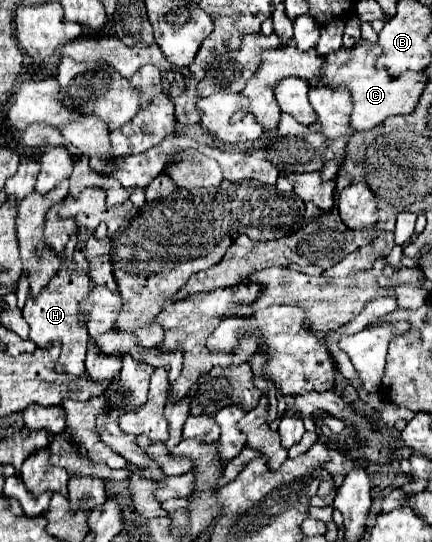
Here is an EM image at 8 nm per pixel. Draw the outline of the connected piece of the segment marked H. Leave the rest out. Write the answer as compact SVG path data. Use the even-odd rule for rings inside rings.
M79 242L79 246L75 248L73 254L73 264L63 264L63 270L57 272L57 276L51 280L51 284L45 286L45 292L41 292L41 296L37 298L27 298L25 308L23 308L23 318L27 320L31 332L29 332L29 340L33 340L39 348L47 348L51 342L59 340L61 342L61 358L57 362L57 372L69 372L73 376L83 376L85 374L85 352L87 352L87 344L89 344L89 334L85 332L85 328L79 326L79 318L81 310L79 310L79 300L81 296L85 296L85 292L89 292L89 276L87 276L87 264L85 264L85 256L83 256L83 242Z

